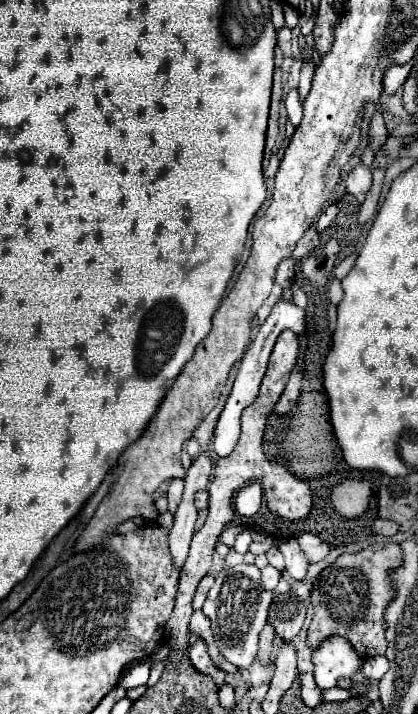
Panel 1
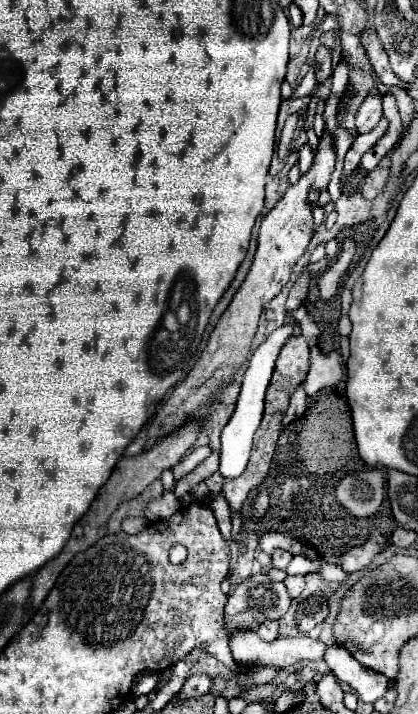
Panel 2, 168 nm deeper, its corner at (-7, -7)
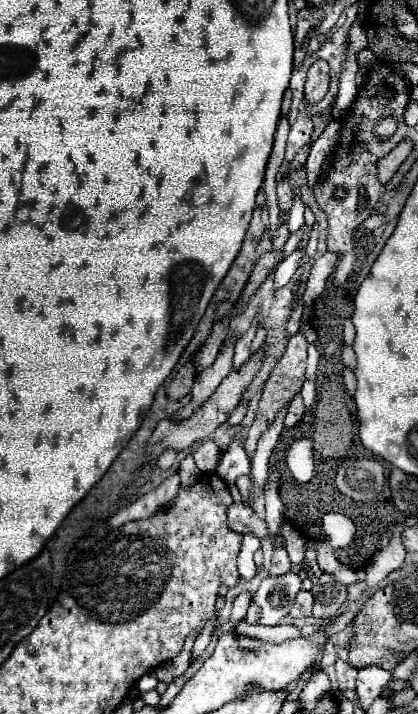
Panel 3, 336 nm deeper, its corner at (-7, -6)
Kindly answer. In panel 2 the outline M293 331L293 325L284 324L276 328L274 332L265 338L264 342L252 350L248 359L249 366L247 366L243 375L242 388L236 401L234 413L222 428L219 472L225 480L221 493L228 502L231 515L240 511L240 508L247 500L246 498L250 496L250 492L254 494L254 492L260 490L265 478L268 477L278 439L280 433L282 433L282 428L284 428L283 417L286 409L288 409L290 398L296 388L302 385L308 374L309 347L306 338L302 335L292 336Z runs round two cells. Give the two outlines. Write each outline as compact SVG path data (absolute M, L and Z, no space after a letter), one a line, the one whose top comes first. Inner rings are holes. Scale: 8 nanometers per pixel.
M284 324L276 328L274 332L270 333L252 353L248 359L249 366L243 375L242 388L240 396L236 401L234 413L228 420L228 423L222 428L220 435L221 447L219 450L220 467L219 472L225 479L236 478L242 475L246 470L250 453L252 451L253 436L260 427L262 417L265 409L265 396L268 391L268 385L274 373L275 363L278 359L282 347L286 344L287 340L291 338L294 331L294 326L291 324Z
M302 335L291 336L286 344L284 344L284 347L282 347L282 351L280 351L275 363L274 373L268 385L268 391L266 391L264 414L260 427L258 427L258 430L256 430L253 436L252 451L247 468L239 477L224 480L221 493L226 502L228 502L231 515L240 511L240 508L242 508L242 505L247 500L246 498L250 496L250 492L254 494L254 492L260 490L265 478L268 477L272 459L275 456L278 439L280 433L282 433L282 428L284 428L284 414L286 413L286 409L288 409L292 394L294 394L296 388L302 385L306 379L308 369L309 347L306 343L306 338Z

